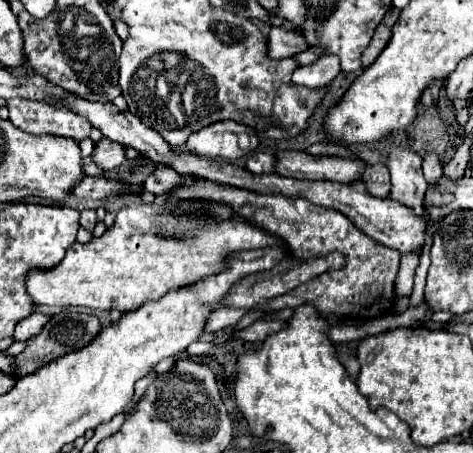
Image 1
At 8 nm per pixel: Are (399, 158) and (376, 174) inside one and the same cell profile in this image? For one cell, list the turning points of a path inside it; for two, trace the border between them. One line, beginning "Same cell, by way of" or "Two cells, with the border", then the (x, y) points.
Two cells, with the border (386, 164), (389, 168), (389, 175), (391, 176), (391, 192), (389, 197)

